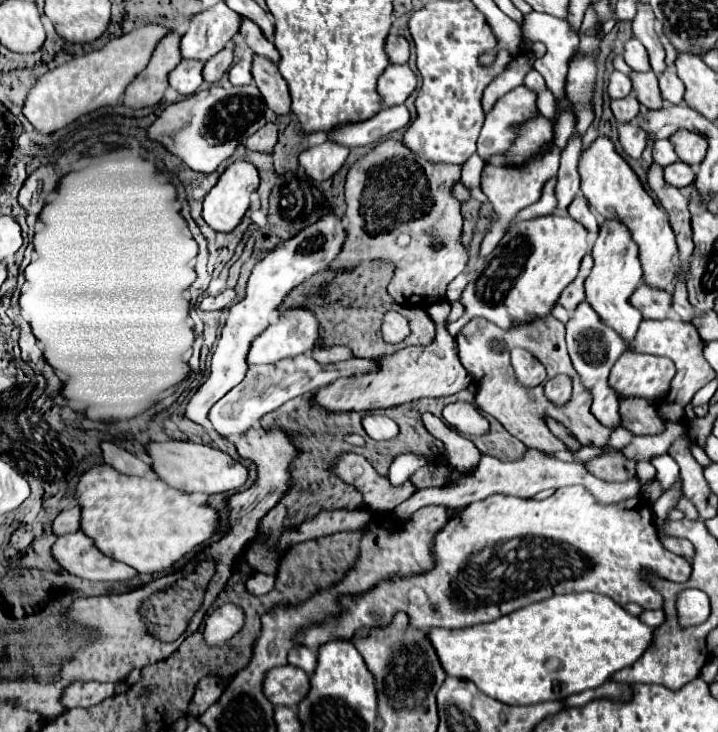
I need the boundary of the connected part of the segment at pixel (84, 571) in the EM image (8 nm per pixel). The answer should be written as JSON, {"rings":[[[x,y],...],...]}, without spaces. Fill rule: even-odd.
{"rings":[[[83,531],[79,538],[81,545],[77,545],[77,537],[72,541],[69,534],[61,535],[53,545],[53,555],[63,569],[89,581],[127,581],[137,575],[133,567],[111,559],[97,547],[85,545],[82,535]]]}

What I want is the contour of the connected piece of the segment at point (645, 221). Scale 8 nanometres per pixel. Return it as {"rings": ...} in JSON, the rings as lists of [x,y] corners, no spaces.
{"rings":[[[599,135],[591,143],[591,147],[581,153],[579,175],[581,175],[581,191],[583,197],[589,201],[589,207],[595,209],[603,221],[623,223],[629,229],[631,239],[639,245],[643,281],[649,287],[671,291],[677,277],[677,263],[675,263],[677,243],[667,213],[647,195],[637,175],[631,171],[625,159],[615,153],[613,143],[607,137]]]}

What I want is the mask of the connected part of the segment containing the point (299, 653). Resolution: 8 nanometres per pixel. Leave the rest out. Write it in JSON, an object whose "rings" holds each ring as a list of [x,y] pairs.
{"rings":[[[293,649],[289,651],[289,665],[303,669],[307,675],[313,675],[317,667],[317,653],[311,649]]]}

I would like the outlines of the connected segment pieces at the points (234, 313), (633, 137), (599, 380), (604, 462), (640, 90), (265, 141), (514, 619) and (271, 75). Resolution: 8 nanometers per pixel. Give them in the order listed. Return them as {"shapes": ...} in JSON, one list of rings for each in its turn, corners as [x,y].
{"shapes":[[[[329,213],[321,221],[309,225],[307,229],[303,229],[293,239],[289,239],[289,241],[281,243],[279,247],[275,247],[263,261],[259,261],[255,265],[255,269],[249,277],[249,283],[247,283],[245,299],[229,309],[225,327],[221,329],[221,339],[219,339],[219,343],[215,347],[215,353],[213,353],[213,359],[211,359],[209,379],[199,387],[199,391],[191,397],[191,401],[187,405],[187,417],[189,419],[203,425],[209,433],[213,431],[213,425],[209,423],[209,417],[207,417],[209,409],[225,393],[229,393],[229,389],[233,389],[237,383],[243,381],[243,377],[247,373],[247,353],[251,349],[253,339],[257,335],[261,335],[261,331],[265,331],[275,321],[277,309],[283,303],[283,299],[289,295],[291,289],[295,289],[305,279],[309,279],[311,275],[319,273],[319,271],[323,271],[329,265],[329,261],[341,249],[343,231],[345,231],[343,217]]],[[[621,123],[617,127],[617,131],[619,131],[619,143],[621,143],[623,151],[633,159],[641,159],[641,153],[647,143],[645,133],[635,123]]],[[[583,301],[575,309],[573,319],[567,323],[567,351],[575,371],[581,377],[583,387],[589,389],[591,393],[591,413],[609,427],[615,427],[619,423],[619,411],[617,411],[619,403],[617,403],[617,393],[609,387],[607,379],[609,379],[611,367],[615,365],[615,361],[625,349],[627,349],[625,343],[621,343],[621,339],[617,339],[617,335],[613,335],[613,331],[609,331],[609,327],[601,323],[601,319],[597,319],[597,313],[589,307],[589,303]]],[[[609,449],[609,455],[603,455],[601,459],[589,461],[587,469],[589,469],[593,475],[605,479],[605,481],[613,481],[613,479],[623,479],[623,481],[627,481],[627,479],[635,477],[635,463],[629,461],[629,459],[625,459],[625,457],[623,457],[619,451],[615,451],[615,449]]],[[[631,71],[629,79],[633,83],[633,91],[637,93],[637,101],[645,107],[651,109],[661,109],[665,103],[661,99],[659,87],[657,87],[657,77],[653,71],[649,73],[639,73],[639,71]]],[[[267,123],[245,141],[245,147],[251,151],[259,151],[259,153],[271,153],[275,143],[277,143],[277,125]]],[[[569,593],[469,629],[431,629],[427,637],[449,677],[473,681],[485,695],[505,705],[533,705],[599,687],[611,673],[641,657],[653,629],[605,595]]],[[[265,57],[253,59],[253,81],[255,81],[257,89],[261,91],[269,109],[273,109],[275,113],[281,113],[281,115],[291,111],[289,87],[287,87],[287,81],[283,79],[283,75],[279,73],[277,63],[273,63]]]]}

